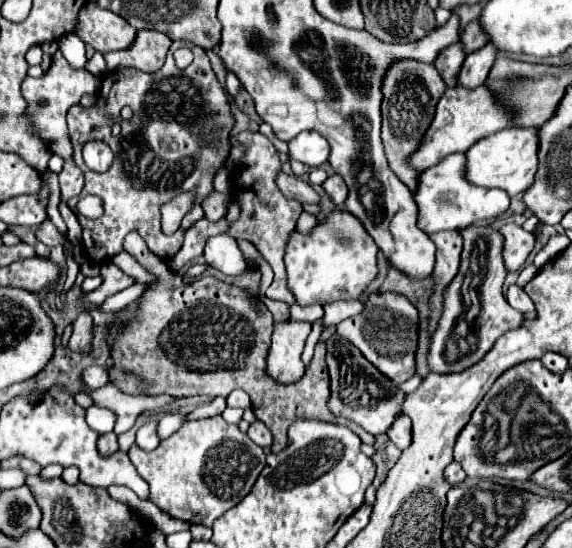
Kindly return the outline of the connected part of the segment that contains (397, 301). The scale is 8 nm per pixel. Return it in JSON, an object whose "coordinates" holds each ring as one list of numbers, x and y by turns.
{"coordinates":[[373,292,365,300,361,314,337,324,337,334,345,336,353,346,357,346,361,354,395,384,401,384,415,374,417,318,417,308,407,296,397,292]]}

